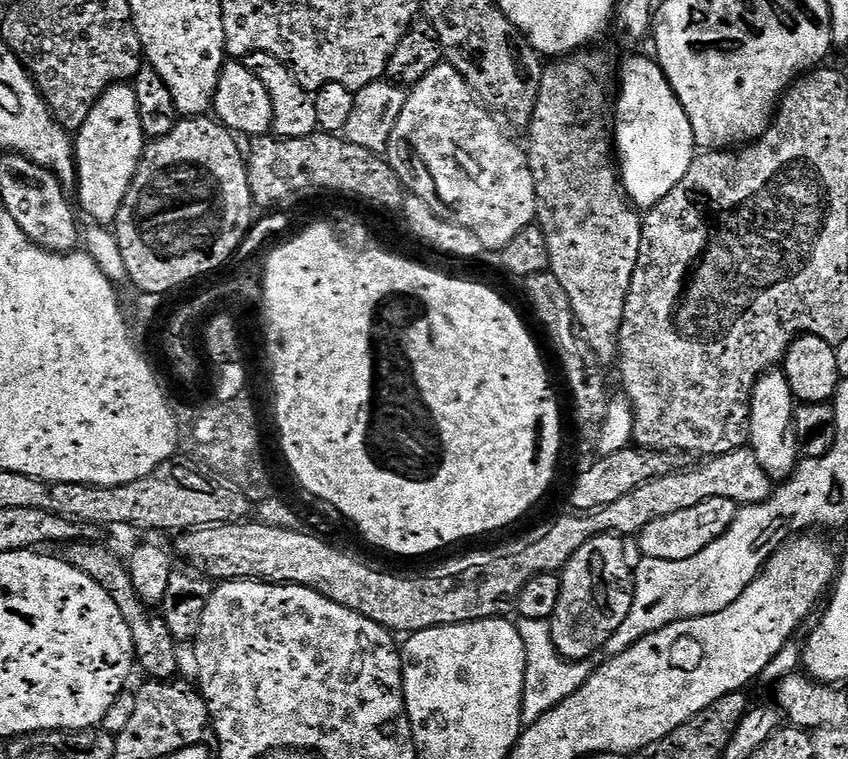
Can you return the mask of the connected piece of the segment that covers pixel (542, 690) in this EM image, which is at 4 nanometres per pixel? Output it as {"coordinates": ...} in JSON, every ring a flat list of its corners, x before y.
{"coordinates":[[526,618,516,624,518,634,522,638,522,646,526,646,526,678,522,690,521,721,525,725,538,722,542,714,558,707,563,700,568,700,574,690,578,690,586,682,590,671,587,663,579,660,566,660,558,654,554,646,554,634,547,620]]}

